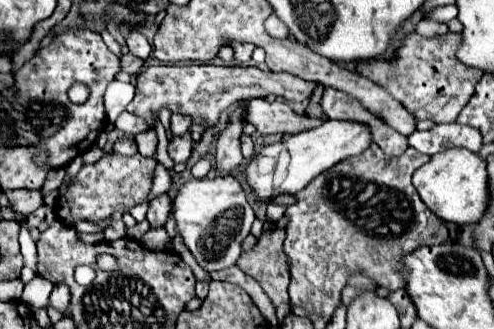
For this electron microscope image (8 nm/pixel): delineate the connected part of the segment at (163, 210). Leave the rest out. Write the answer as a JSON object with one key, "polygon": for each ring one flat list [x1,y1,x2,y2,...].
{"polygon":[[162,193,158,197,154,197,150,203,148,203,148,223,158,227,158,225,164,225,166,219,168,219,168,213,170,213,170,195,168,193]]}

